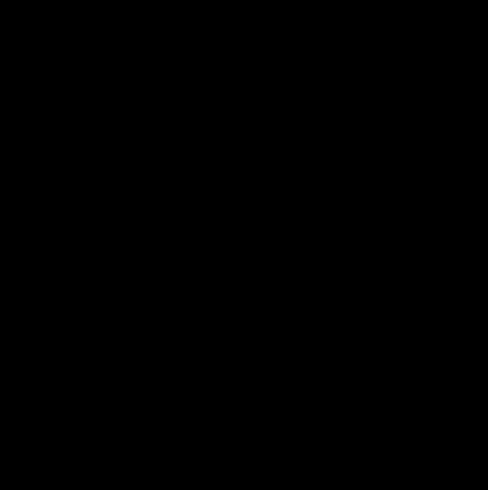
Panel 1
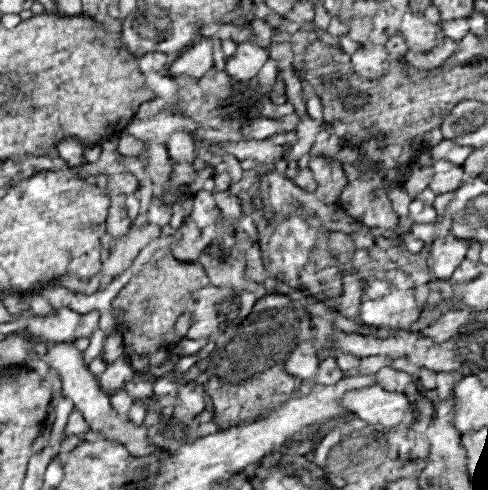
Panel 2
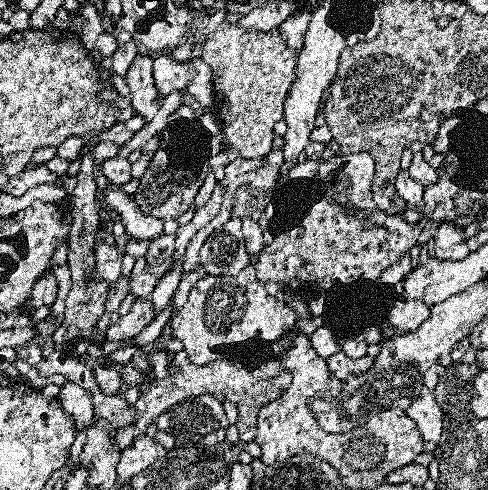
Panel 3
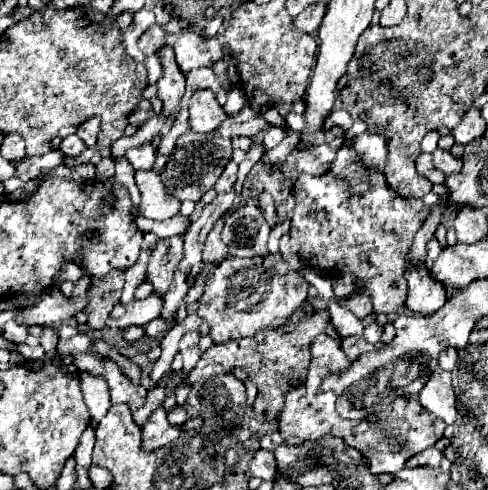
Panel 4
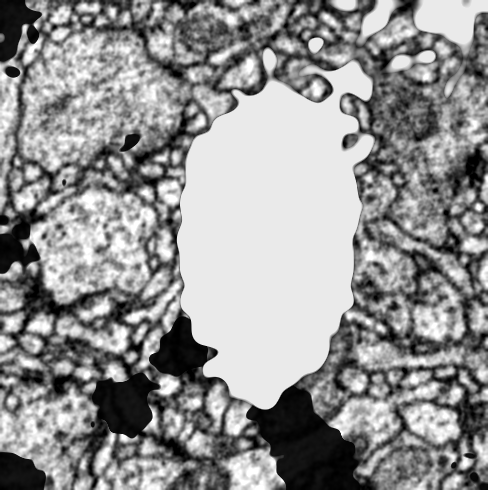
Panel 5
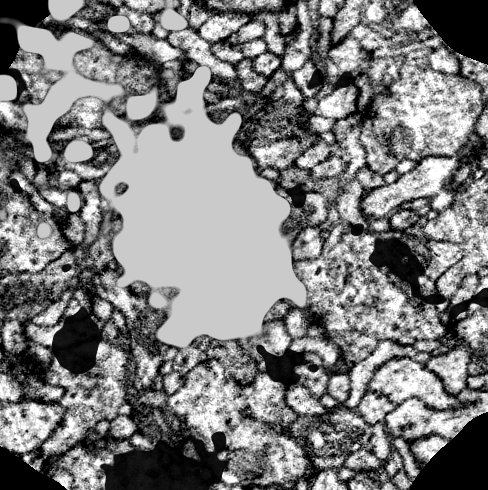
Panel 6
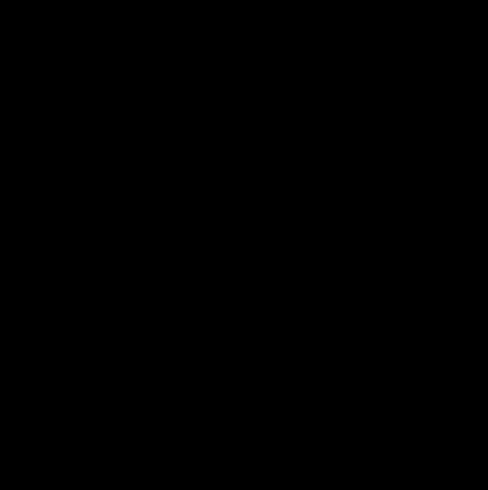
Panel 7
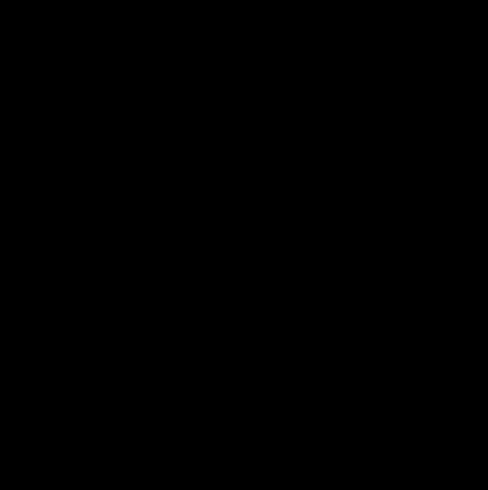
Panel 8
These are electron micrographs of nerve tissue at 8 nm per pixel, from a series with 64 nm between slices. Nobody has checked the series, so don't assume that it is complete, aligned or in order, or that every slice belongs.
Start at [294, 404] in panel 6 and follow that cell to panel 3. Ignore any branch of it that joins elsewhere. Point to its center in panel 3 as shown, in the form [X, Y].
[340, 365]

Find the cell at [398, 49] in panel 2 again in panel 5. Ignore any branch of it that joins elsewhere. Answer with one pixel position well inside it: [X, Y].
[442, 50]

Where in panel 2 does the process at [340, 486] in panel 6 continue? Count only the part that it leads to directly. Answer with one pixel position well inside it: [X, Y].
[378, 406]

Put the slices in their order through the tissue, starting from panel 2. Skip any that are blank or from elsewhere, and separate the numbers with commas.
2, 5, 4, 3, 6

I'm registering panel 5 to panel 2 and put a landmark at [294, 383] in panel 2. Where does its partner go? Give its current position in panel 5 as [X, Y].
[344, 396]

